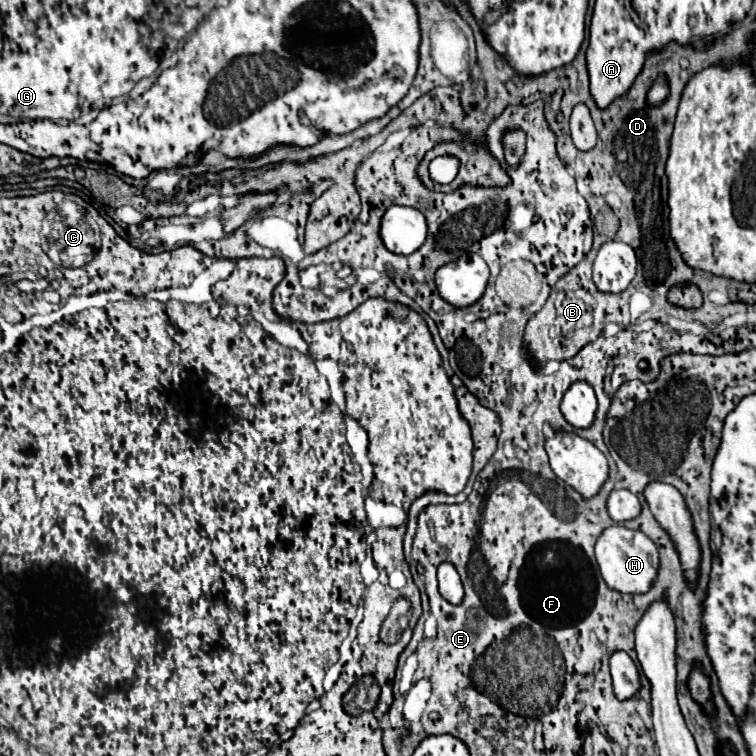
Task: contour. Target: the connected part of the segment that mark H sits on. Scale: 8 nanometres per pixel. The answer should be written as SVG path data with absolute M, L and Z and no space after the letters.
M614 524L604 528L604 532L596 540L596 560L600 566L600 574L604 582L618 592L626 594L644 594L656 578L658 572L658 550L654 542L640 530L626 528L622 524Z

